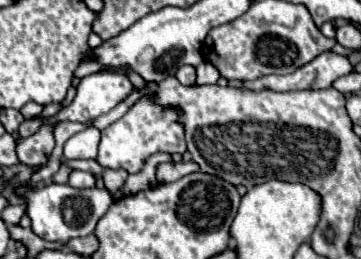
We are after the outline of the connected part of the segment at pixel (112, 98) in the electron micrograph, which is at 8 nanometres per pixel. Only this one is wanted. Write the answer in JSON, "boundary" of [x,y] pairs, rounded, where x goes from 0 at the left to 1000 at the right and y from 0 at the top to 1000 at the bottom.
{"boundary":[[[310,278],[249,286],[249,293],[227,301],[227,317],[216,324],[211,378],[199,386],[199,402],[194,402],[194,409],[172,417],[161,440],[133,448],[133,456],[111,456],[111,448],[100,448],[100,456],[66,463],[66,471],[55,479],[55,494],[50,494],[55,533],[78,533],[78,525],[100,517],[100,510],[111,502],[111,486],[122,486],[122,471],[127,471],[127,479],[139,479],[144,494],[155,494],[166,471],[183,471],[183,463],[199,463],[199,471],[227,471],[227,479],[249,479],[249,471],[260,471],[271,448],[283,448],[283,440],[305,432],[305,425],[310,425],[327,394],[338,394],[338,386],[360,363],[360,347],[366,347],[366,324],[360,324],[355,293],[343,293],[343,286],[310,286]]]}

